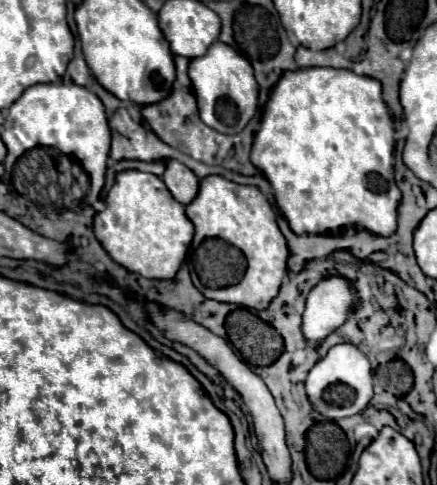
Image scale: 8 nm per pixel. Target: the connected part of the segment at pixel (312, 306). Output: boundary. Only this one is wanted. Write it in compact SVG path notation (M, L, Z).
M330 275L320 279L308 299L302 315L302 331L310 343L320 343L326 335L336 331L354 309L356 295L352 281L342 275Z

